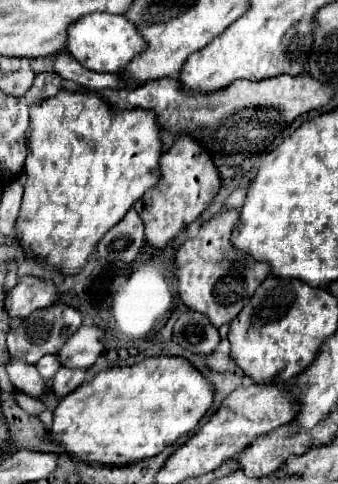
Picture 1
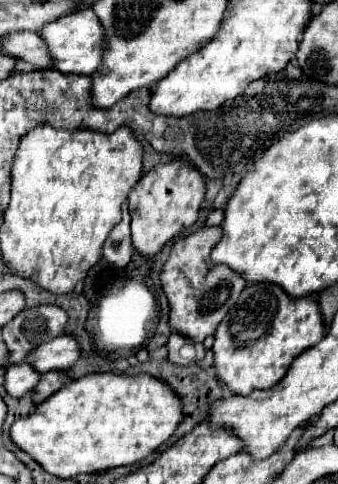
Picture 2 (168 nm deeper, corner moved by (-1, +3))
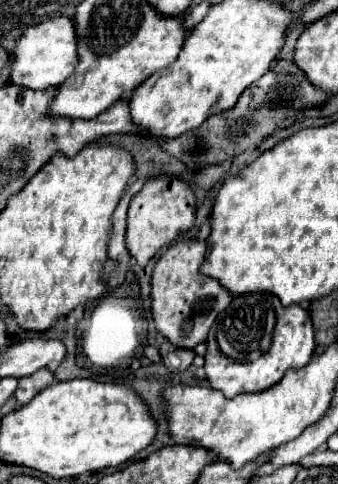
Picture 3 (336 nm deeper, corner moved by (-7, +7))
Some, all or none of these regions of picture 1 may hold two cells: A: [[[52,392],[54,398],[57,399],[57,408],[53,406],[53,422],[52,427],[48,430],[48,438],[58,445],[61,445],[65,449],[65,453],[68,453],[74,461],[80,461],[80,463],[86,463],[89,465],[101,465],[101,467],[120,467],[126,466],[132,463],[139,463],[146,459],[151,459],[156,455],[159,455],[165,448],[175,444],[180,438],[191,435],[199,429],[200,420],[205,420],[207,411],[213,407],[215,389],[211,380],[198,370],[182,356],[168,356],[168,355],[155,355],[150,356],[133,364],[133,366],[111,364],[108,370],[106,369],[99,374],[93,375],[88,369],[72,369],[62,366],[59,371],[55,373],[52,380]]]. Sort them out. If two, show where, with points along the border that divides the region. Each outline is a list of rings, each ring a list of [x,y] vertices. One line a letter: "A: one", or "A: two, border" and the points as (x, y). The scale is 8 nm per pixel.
A: two, border (91, 377), (73, 391), (56, 398)

